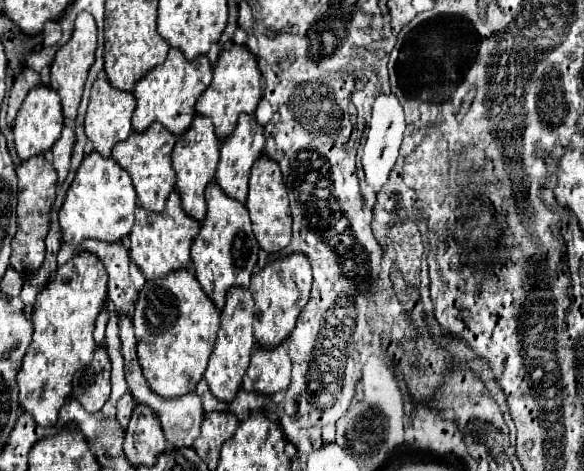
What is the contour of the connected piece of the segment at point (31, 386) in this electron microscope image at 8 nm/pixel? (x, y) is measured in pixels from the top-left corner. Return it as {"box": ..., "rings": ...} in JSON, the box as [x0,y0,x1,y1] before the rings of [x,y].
{"box":[17,251,107,427],"rings":[[[87,251],[73,255],[55,273],[55,279],[39,293],[33,309],[33,341],[23,357],[23,367],[17,373],[19,401],[29,411],[37,425],[49,427],[59,419],[59,409],[71,393],[75,371],[89,365],[95,351],[93,329],[95,319],[107,303],[107,275],[99,259]]]}

